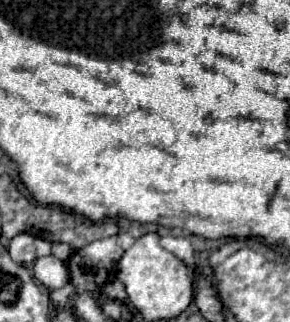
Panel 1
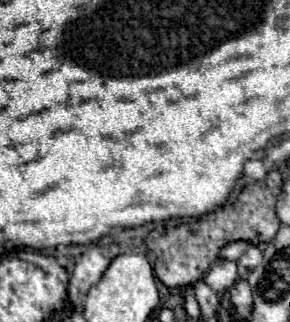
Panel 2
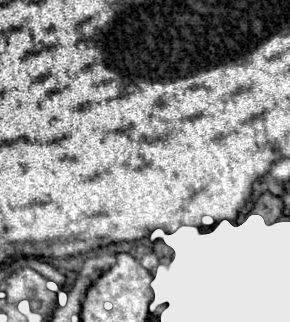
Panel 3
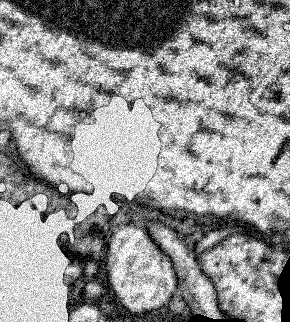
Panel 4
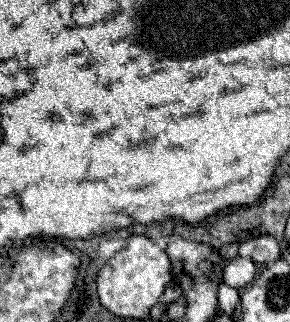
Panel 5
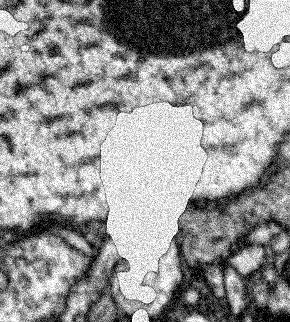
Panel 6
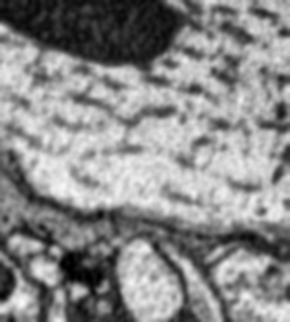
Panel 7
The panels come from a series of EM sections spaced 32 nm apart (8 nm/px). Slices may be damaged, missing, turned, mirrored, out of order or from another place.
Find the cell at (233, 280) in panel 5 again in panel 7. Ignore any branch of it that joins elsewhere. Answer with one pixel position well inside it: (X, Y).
(42, 269)

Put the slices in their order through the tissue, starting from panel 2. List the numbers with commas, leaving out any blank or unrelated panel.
2, 6, 4, 7, 3, 1, 5

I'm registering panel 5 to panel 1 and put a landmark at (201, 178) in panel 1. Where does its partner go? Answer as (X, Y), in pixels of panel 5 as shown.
(88, 178)

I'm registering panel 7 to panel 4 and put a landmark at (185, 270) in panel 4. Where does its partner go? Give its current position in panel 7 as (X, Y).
(192, 283)

